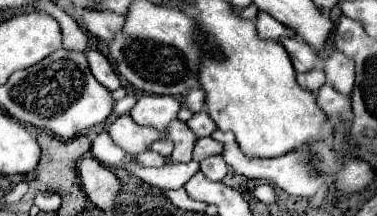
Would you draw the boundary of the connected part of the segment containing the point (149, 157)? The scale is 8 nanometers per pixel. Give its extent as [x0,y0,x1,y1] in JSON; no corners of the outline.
[134,150,164,168]

